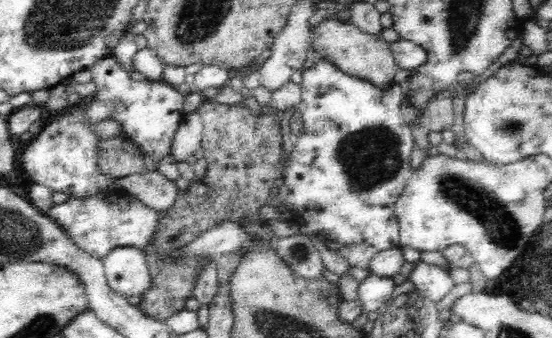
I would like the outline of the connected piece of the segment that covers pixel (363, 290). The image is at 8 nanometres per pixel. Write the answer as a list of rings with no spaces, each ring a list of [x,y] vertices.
[[[370,273],[358,286],[358,298],[366,312],[378,311],[391,300],[396,284],[390,278]]]

